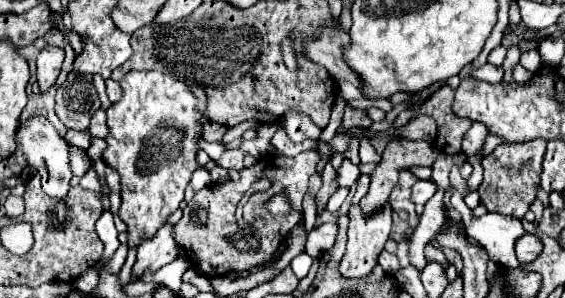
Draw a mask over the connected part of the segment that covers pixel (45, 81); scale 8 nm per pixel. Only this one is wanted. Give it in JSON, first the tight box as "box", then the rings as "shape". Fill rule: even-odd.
{"box":[37,45,65,91],"shape":[[[45,45],[37,57],[37,81],[41,91],[47,91],[59,77],[65,51],[55,45]]]}

